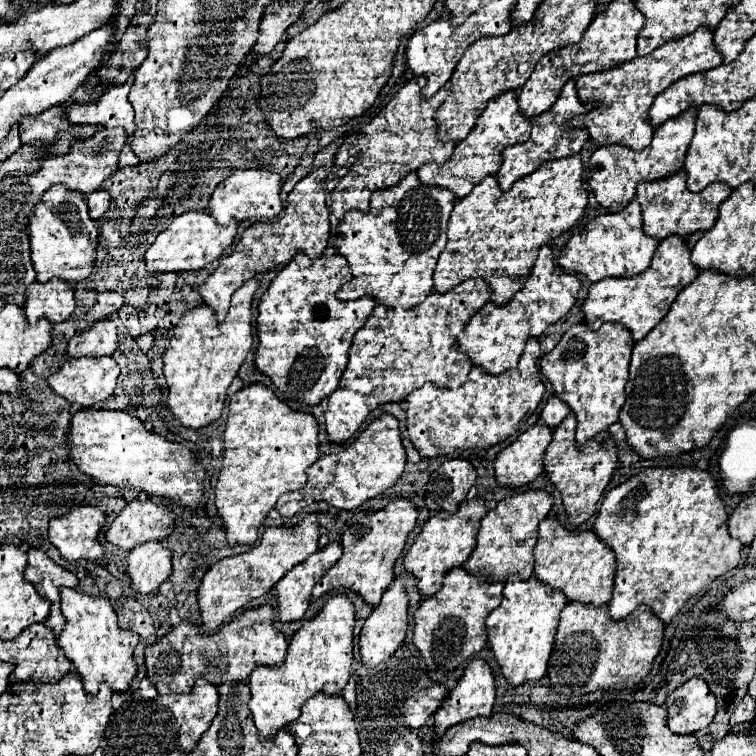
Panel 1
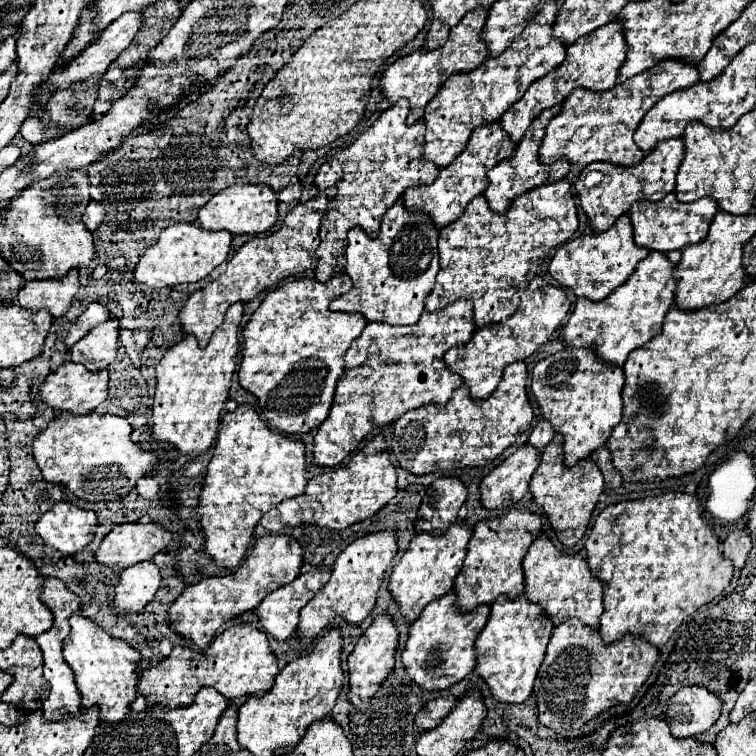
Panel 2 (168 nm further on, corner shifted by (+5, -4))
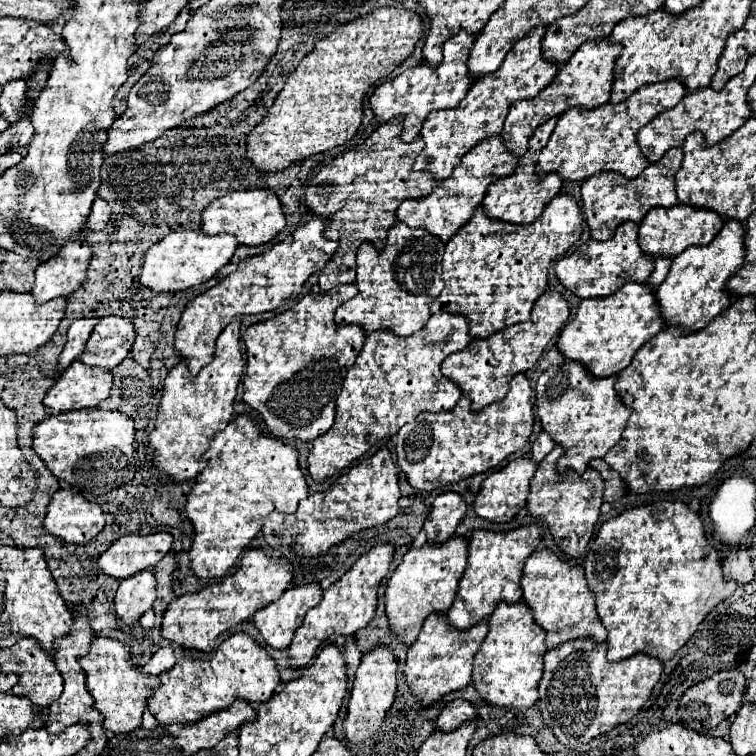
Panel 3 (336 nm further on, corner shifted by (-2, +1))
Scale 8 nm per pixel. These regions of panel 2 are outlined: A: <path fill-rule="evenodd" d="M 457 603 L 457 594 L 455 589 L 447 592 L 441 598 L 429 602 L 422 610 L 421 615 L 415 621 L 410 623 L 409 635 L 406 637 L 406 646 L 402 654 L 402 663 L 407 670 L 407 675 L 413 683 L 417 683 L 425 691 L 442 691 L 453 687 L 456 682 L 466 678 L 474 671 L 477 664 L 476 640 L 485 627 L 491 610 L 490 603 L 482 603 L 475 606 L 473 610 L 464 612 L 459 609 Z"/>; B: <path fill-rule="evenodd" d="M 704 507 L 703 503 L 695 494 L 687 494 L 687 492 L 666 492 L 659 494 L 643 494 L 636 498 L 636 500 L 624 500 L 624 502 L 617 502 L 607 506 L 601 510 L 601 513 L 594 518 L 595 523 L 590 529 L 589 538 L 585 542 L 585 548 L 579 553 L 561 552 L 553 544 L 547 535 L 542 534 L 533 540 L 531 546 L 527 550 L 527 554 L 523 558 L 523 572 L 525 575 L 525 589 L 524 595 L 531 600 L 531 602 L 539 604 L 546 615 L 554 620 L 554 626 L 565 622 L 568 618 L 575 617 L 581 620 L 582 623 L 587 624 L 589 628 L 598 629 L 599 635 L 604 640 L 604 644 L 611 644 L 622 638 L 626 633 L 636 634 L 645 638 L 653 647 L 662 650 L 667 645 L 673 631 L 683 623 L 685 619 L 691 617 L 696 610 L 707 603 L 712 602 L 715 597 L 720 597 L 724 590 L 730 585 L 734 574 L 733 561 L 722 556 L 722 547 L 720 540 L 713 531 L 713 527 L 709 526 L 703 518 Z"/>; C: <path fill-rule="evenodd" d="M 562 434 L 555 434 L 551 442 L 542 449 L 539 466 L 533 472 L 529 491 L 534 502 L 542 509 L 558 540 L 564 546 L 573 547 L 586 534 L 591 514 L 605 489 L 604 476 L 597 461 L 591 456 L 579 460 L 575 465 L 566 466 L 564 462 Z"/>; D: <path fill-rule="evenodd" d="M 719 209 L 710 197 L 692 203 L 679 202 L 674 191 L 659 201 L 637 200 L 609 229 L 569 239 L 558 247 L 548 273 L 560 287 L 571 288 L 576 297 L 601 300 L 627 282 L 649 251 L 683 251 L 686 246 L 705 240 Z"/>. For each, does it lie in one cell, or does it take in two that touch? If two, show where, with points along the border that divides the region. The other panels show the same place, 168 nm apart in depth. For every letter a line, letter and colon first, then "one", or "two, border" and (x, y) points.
A: one
B: two, border (582, 551), (588, 568), (602, 584), (603, 609), (598, 620), (598, 628)
C: one
D: two, border (628, 213), (627, 215), (633, 228), (633, 240), (638, 245), (647, 247), (650, 250)

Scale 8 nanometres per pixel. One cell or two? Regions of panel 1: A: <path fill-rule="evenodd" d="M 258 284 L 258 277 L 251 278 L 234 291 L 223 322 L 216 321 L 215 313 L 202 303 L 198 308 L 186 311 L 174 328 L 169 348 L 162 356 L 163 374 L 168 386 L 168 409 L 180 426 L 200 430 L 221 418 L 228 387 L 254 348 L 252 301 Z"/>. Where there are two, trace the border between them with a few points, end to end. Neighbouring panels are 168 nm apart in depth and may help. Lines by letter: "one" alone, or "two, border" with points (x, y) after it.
A: one

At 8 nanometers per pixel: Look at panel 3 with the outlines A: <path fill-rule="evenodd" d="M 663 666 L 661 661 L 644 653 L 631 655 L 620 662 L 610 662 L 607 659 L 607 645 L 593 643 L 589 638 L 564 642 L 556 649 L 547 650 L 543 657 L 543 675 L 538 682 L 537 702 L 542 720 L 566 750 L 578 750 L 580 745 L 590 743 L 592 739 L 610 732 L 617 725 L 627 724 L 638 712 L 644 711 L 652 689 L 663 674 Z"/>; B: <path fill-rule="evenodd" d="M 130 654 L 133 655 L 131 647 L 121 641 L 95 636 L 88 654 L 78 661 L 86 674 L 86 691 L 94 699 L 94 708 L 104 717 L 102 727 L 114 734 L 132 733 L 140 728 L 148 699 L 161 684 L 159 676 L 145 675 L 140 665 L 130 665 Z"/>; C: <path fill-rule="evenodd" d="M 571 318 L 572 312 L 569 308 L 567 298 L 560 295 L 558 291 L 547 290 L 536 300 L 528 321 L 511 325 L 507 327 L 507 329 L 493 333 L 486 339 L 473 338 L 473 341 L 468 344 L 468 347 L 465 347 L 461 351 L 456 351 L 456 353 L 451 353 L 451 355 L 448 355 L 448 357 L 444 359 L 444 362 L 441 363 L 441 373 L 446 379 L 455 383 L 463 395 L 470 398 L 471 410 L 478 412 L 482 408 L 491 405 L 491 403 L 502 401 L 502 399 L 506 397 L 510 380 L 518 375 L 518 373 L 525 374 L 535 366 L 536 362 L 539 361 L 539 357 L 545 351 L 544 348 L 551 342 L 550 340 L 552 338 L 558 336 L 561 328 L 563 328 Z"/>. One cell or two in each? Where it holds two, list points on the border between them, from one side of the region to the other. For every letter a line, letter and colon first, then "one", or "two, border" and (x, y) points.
A: one
B: one
C: one

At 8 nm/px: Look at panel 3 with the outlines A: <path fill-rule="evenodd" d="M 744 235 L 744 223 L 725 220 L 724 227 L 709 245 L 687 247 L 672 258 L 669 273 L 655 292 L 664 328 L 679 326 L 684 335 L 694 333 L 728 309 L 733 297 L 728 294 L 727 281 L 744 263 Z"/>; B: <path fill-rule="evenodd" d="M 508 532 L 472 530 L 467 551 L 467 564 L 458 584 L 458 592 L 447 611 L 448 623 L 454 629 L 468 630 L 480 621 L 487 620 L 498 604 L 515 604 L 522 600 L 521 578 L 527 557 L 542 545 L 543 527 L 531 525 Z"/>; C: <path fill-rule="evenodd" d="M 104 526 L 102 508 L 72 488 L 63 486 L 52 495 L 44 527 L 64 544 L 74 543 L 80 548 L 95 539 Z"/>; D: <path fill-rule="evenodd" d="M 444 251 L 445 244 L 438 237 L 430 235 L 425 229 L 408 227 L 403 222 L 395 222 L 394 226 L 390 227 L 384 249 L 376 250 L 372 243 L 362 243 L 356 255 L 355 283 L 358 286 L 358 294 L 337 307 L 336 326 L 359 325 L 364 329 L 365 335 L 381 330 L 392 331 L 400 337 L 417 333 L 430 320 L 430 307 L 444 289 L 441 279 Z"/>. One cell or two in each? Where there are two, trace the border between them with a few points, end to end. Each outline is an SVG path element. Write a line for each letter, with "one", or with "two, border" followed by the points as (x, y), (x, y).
A: one
B: one
C: one
D: one

